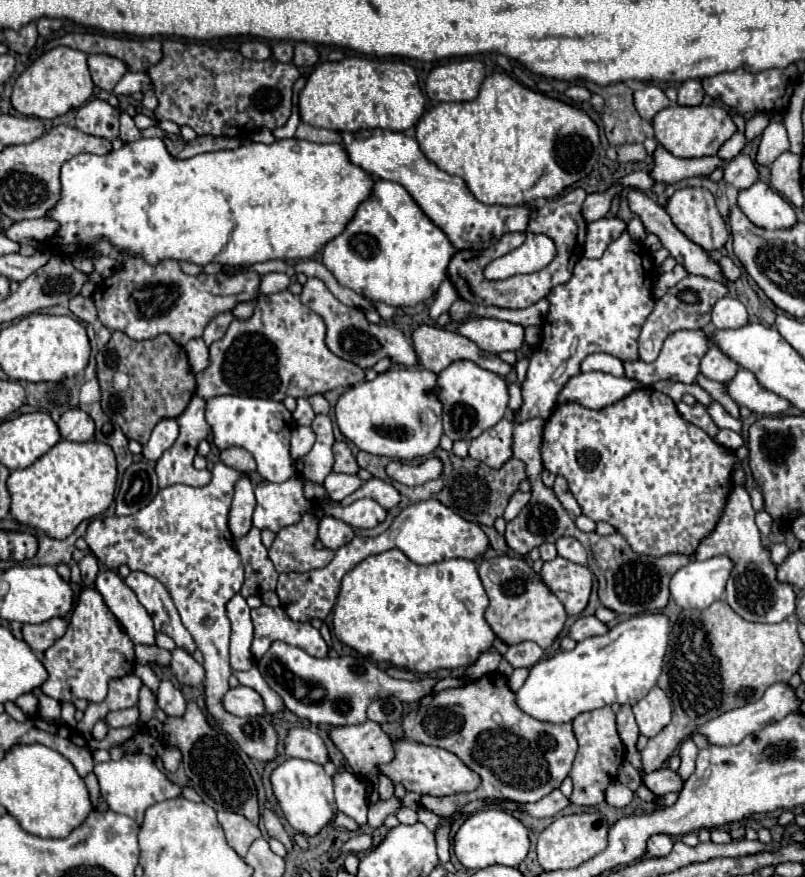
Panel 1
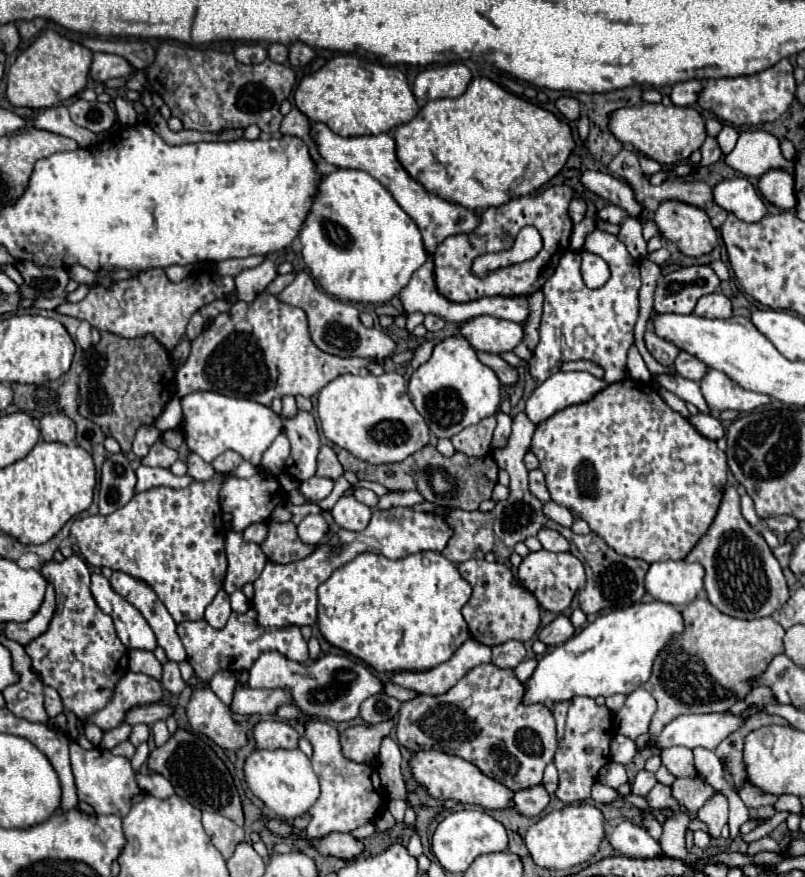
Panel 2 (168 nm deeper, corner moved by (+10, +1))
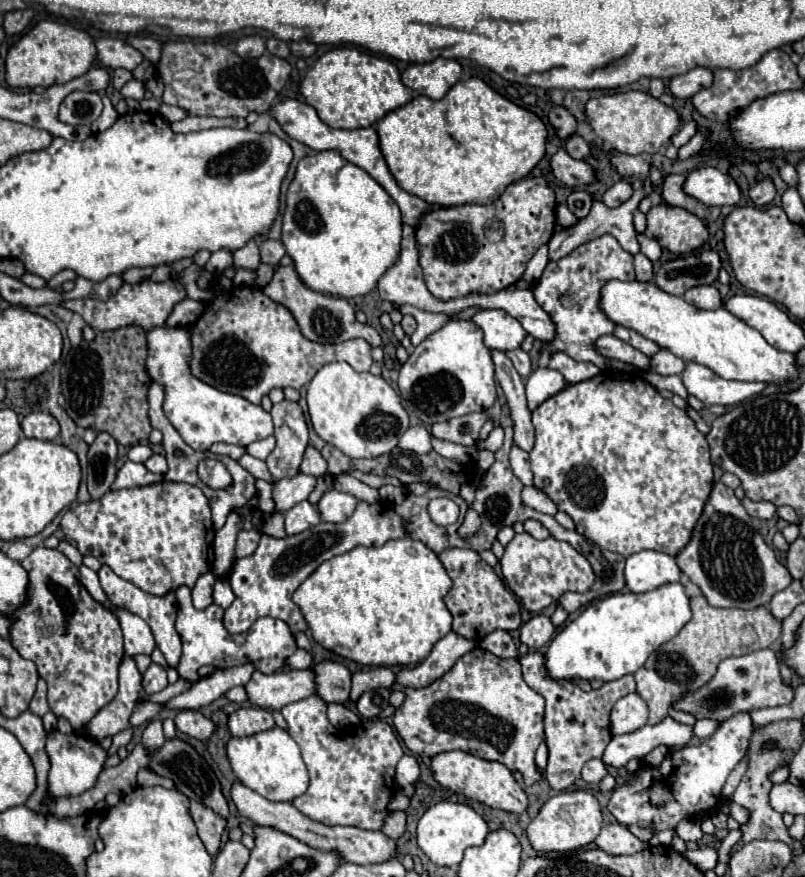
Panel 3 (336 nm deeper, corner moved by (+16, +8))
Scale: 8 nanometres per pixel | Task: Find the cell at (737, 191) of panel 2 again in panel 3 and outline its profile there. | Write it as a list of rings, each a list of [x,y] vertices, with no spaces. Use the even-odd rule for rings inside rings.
[[[702,166],[688,172],[682,188],[688,196],[706,206],[734,206],[740,200],[736,182],[712,166]]]

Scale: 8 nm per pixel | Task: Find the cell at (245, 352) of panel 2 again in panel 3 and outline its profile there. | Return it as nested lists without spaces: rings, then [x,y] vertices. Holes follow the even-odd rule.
[[[234,286],[228,292],[216,296],[210,306],[204,310],[204,314],[196,320],[196,324],[190,328],[192,332],[192,374],[200,378],[202,382],[222,390],[230,392],[236,396],[246,398],[252,404],[260,404],[262,396],[268,394],[272,388],[302,388],[306,386],[312,376],[328,362],[338,362],[344,360],[348,362],[356,372],[366,372],[372,366],[372,356],[370,356],[370,344],[366,340],[346,340],[340,344],[318,344],[302,336],[294,316],[290,314],[288,308],[282,304],[270,300],[264,296],[258,288],[250,286]]]

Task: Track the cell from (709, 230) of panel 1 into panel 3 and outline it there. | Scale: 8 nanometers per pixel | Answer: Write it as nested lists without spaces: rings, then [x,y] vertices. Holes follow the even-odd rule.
[[[658,204],[650,208],[646,218],[648,226],[644,234],[658,240],[672,254],[698,250],[708,240],[708,230],[704,222],[684,208]]]

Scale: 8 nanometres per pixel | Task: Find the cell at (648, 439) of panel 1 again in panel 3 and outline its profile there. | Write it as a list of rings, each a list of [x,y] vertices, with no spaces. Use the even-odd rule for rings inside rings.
[[[602,370],[598,376],[584,380],[584,382],[578,382],[578,384],[570,384],[562,392],[544,400],[532,412],[532,422],[534,422],[534,428],[536,428],[536,444],[530,452],[534,486],[538,490],[542,490],[544,494],[548,494],[550,500],[558,506],[558,510],[566,512],[574,520],[578,534],[592,540],[600,548],[610,550],[610,552],[618,552],[622,556],[630,556],[630,554],[636,554],[636,552],[642,552],[642,550],[658,550],[658,552],[676,556],[688,544],[690,534],[694,530],[694,524],[698,522],[702,508],[704,508],[704,504],[710,496],[712,484],[714,484],[714,472],[712,472],[708,442],[706,442],[704,434],[698,432],[698,428],[688,418],[688,414],[682,408],[676,408],[672,404],[672,400],[662,398],[656,392],[656,388],[652,388],[652,384],[648,384],[638,374],[630,376],[628,372],[622,372],[622,370]]]

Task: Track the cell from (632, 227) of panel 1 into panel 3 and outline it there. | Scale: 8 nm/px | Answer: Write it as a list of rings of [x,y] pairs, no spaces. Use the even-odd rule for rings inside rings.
[[[574,190],[574,192],[568,196],[566,206],[568,206],[570,212],[580,220],[580,218],[584,218],[584,216],[590,212],[590,206],[592,206],[590,194],[584,192],[584,190]]]

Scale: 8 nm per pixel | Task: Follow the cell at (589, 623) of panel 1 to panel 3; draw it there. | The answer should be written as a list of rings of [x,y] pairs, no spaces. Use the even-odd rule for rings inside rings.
[[[536,614],[520,626],[520,642],[526,644],[530,650],[540,650],[542,646],[546,646],[552,640],[552,634],[554,626],[544,614]]]

